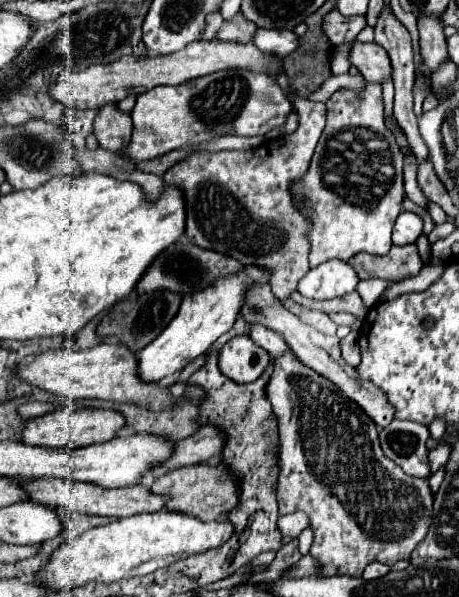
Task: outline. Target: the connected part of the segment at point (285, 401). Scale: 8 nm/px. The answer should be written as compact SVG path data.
M251 325L249 337L263 347L275 363L267 385L267 397L279 425L278 511L281 515L295 511L309 515L311 529L315 531L315 541L309 553L321 563L319 575L361 577L363 569L373 561L391 567L401 559L409 559L411 551L427 535L431 523L433 495L429 491L429 481L415 479L389 461L379 447L375 423L365 411L355 401L343 397L331 381L305 367L291 349L287 349L287 343L279 333L265 329L263 325Z

